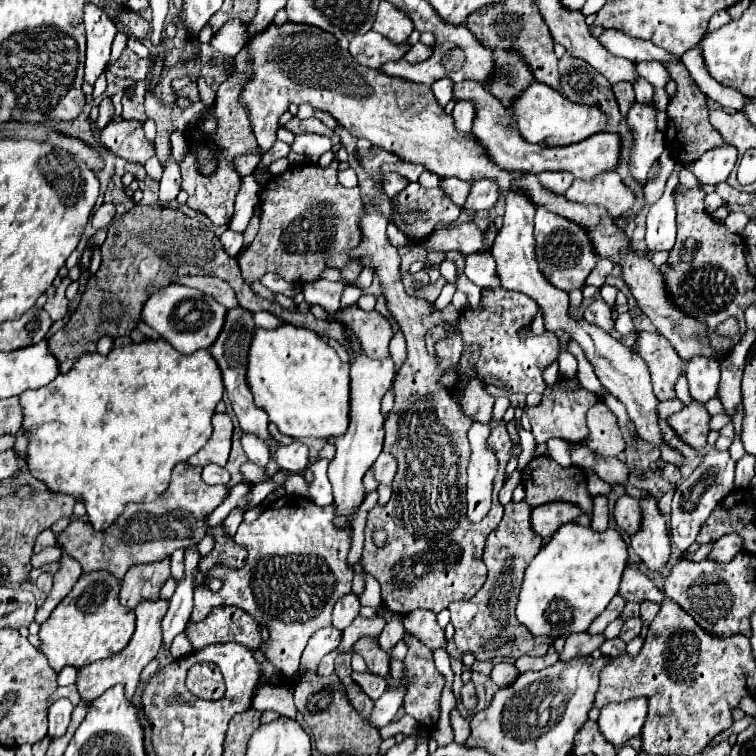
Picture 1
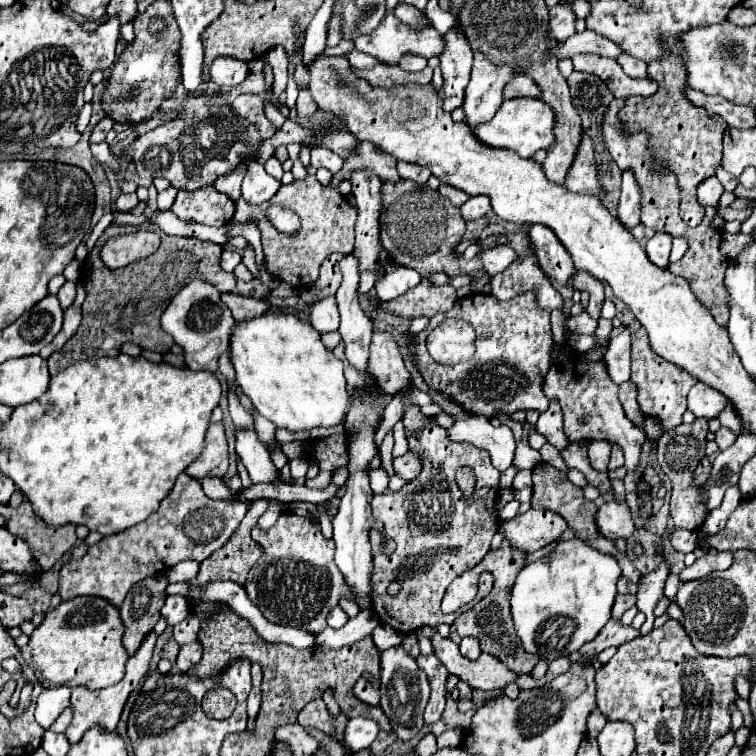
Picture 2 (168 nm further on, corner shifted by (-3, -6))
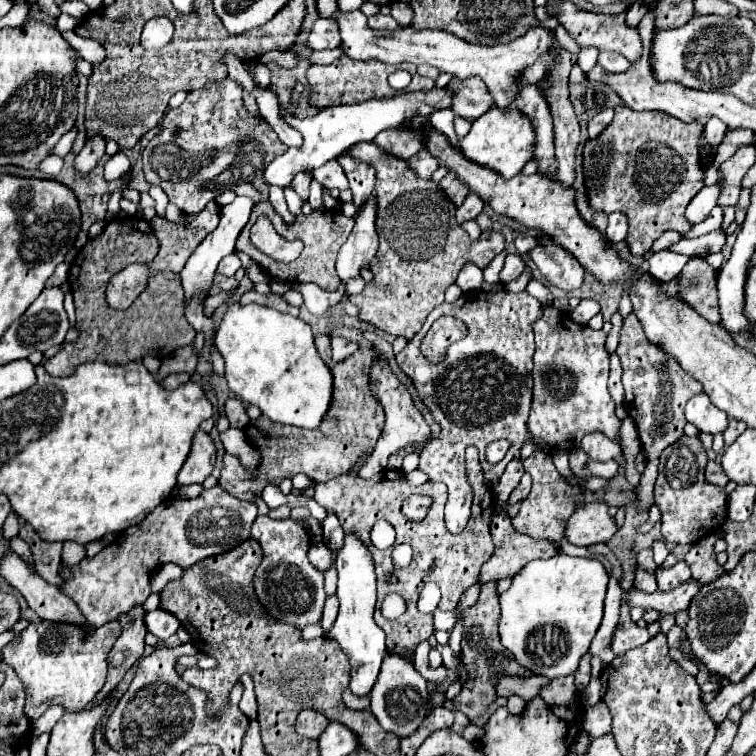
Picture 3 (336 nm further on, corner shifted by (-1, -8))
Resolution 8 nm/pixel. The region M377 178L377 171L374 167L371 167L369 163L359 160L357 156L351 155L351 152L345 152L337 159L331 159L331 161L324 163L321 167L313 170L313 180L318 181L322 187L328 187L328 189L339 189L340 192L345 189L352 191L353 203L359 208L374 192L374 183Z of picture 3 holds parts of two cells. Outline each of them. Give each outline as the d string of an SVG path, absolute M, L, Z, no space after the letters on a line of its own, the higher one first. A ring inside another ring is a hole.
M351 152L343 153L335 161L339 163L348 178L349 189L354 195L353 203L359 208L373 196L377 171L369 163L351 155Z
M335 159L324 163L321 167L313 170L313 180L318 181L322 187L339 189L340 192L348 189L349 182L342 167Z

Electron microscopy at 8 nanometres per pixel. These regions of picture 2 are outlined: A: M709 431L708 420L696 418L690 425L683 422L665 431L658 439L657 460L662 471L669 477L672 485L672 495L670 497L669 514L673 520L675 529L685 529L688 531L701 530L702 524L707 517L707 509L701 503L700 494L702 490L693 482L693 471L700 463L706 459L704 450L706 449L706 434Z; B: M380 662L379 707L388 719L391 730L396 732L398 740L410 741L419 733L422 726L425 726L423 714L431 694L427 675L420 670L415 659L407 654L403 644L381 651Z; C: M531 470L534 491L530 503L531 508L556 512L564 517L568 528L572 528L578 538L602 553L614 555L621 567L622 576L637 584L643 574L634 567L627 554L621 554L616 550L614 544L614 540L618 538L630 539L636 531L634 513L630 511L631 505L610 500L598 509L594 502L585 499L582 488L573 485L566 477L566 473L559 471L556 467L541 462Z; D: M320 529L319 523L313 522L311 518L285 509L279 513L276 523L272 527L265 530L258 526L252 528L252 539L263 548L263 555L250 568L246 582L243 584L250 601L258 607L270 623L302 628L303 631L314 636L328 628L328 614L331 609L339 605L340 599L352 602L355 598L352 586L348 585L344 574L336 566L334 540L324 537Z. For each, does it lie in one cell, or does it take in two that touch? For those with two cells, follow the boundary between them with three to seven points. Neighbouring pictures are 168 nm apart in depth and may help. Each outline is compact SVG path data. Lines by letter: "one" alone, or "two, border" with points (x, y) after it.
A: one
B: one
C: two, border (597, 508), (595, 523), (605, 536), (613, 540)
D: one

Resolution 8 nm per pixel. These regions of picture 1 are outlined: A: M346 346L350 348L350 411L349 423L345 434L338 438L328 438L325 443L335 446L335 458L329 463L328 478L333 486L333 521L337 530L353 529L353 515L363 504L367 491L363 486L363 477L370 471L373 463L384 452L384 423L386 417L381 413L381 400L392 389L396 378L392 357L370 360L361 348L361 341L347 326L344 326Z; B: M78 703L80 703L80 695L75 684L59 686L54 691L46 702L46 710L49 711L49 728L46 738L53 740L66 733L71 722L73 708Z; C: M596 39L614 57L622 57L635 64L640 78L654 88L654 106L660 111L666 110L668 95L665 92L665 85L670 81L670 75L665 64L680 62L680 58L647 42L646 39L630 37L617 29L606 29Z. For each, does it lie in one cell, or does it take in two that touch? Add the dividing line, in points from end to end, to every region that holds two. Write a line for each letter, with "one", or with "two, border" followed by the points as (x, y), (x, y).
A: one
B: two, border (73, 706), (67, 698), (62, 697), (48, 710)
C: two, border (634, 63), (655, 59), (664, 64)

